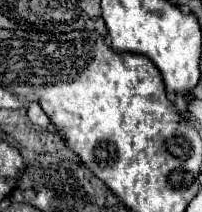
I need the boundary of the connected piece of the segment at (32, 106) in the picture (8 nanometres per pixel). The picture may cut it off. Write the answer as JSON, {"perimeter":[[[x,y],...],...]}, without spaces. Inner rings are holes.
{"perimeter":[[[29,103],[29,119],[31,119],[31,123],[33,125],[37,125],[37,127],[43,127],[43,129],[53,129],[51,127],[51,121],[49,121],[49,117],[45,115],[45,111],[39,107],[39,103]]]}

